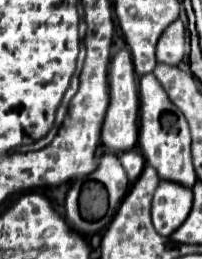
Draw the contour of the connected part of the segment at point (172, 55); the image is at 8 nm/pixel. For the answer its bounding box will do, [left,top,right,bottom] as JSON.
[157,20,185,66]

